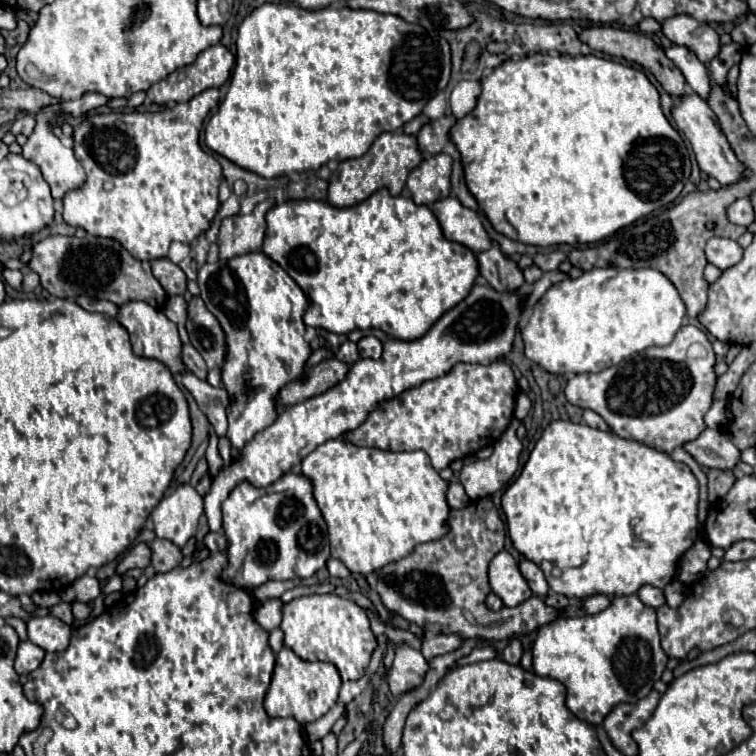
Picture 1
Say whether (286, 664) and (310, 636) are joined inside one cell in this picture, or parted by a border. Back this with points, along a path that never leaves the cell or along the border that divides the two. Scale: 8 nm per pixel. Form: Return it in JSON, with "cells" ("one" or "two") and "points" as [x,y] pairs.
{"cells":"two","points":[[284,646],[291,648],[303,660],[330,662],[333,666],[337,667],[342,683]]}

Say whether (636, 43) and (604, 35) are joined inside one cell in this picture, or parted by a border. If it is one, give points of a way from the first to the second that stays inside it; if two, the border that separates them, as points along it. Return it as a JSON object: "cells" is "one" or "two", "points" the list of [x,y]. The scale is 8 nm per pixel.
{"cells":"one","points":[[620,36]]}

